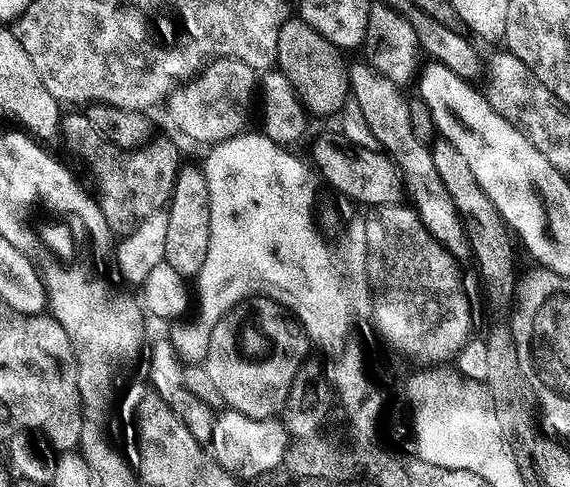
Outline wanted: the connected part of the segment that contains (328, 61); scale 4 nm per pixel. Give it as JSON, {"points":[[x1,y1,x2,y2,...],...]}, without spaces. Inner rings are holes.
{"points":[[287,18,280,26,280,39,276,42,277,71,283,72,298,91,302,103,311,113,320,112,324,116,341,113,350,95,350,70,343,49,338,48,324,34,316,34,308,22,301,18]]}

